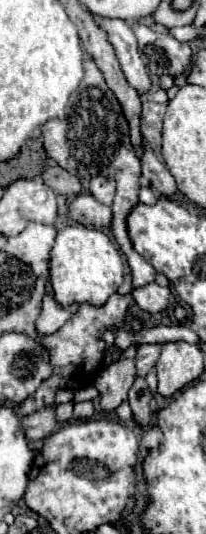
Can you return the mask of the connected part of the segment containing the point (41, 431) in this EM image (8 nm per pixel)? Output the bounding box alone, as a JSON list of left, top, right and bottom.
[23,408,57,442]

